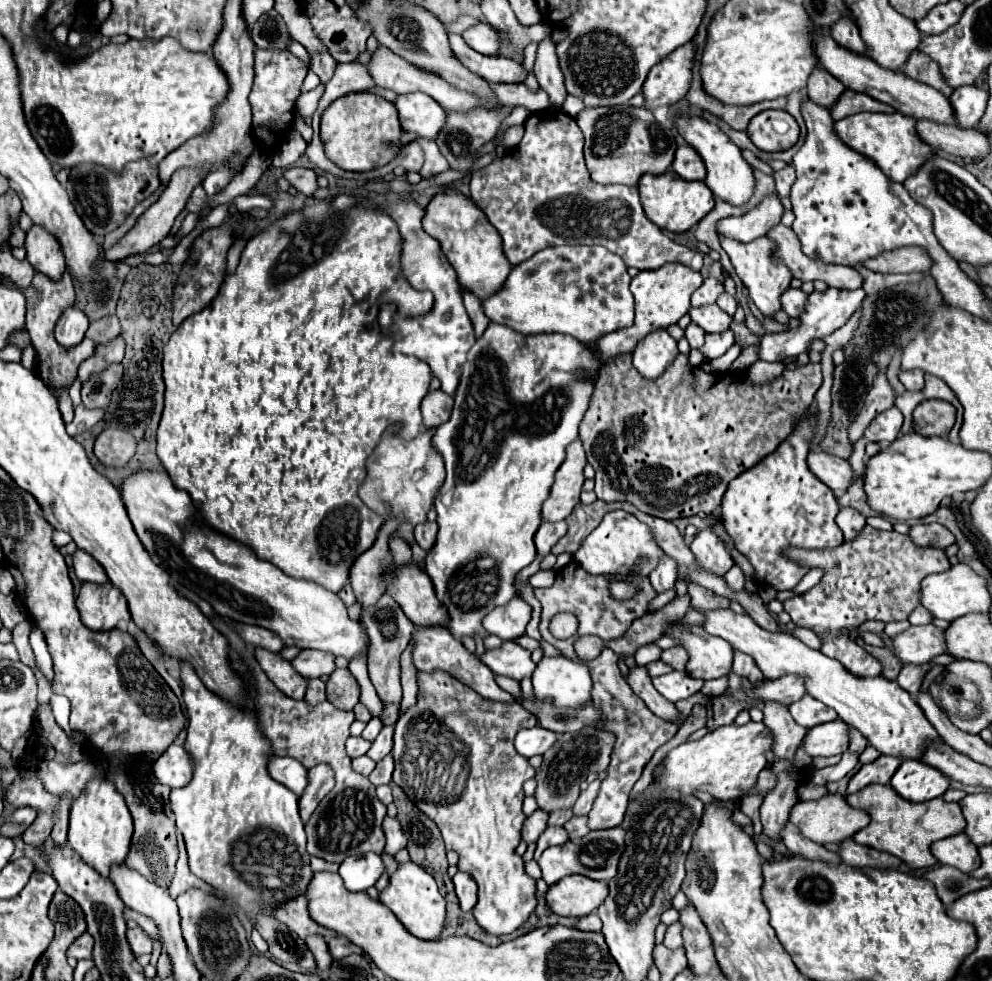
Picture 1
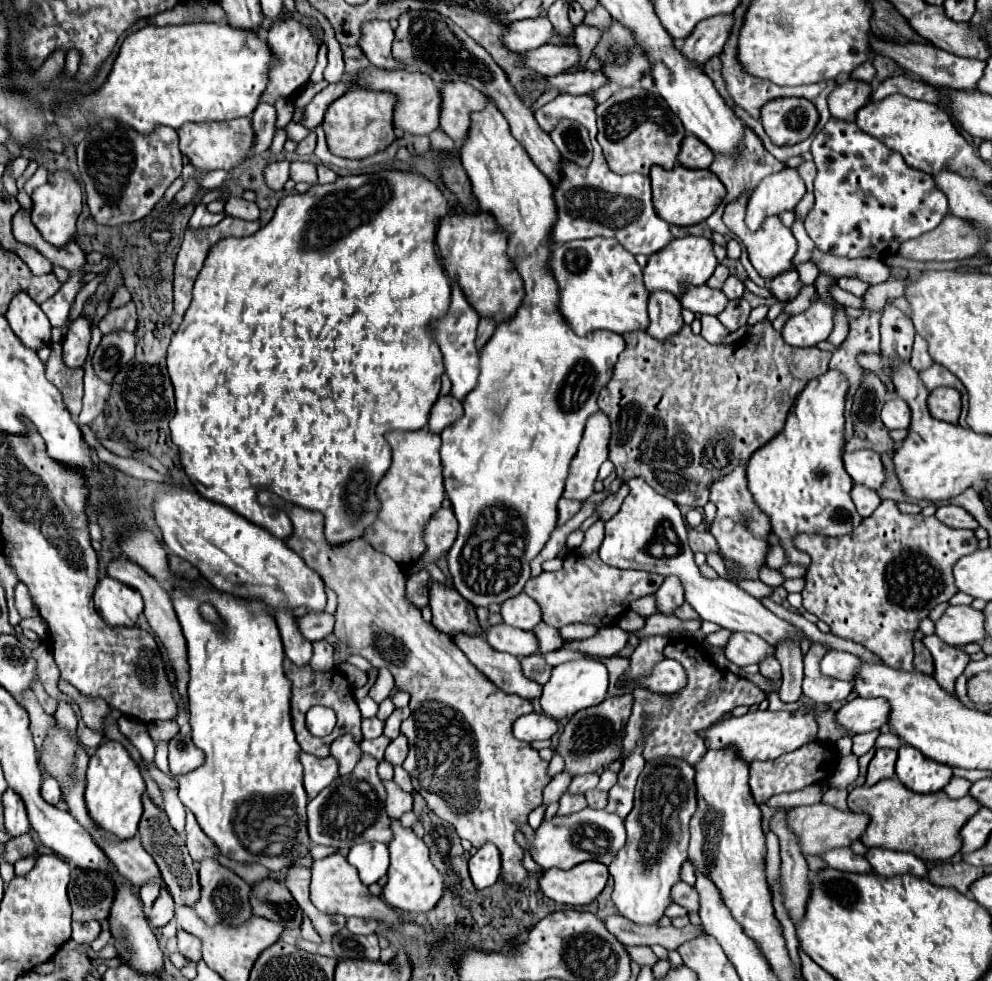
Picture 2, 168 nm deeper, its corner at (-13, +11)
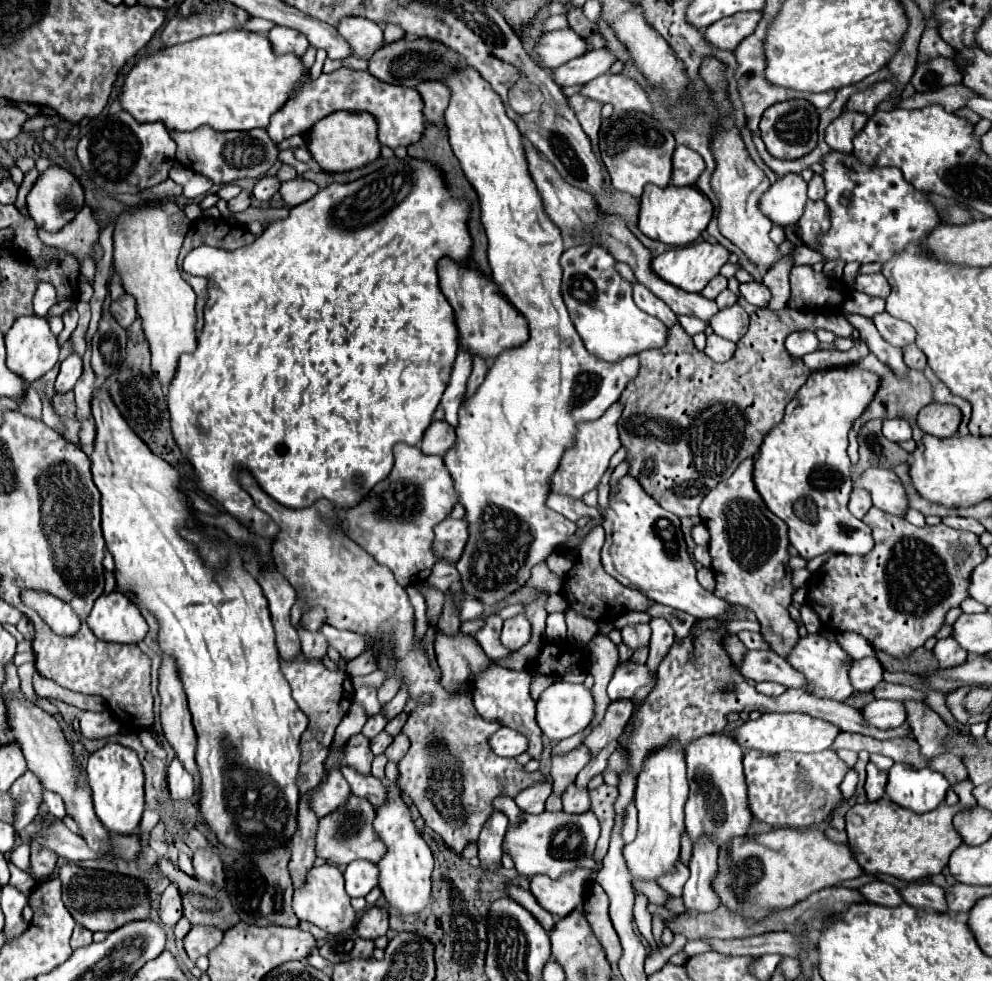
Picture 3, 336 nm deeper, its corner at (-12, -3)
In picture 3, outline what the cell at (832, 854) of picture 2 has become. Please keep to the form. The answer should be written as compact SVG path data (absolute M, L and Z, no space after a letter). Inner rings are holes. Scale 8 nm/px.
M874 881L868 883L860 889L864 893L864 897L876 905L884 905L884 907L898 907L900 903L904 903L902 895L898 889L894 889L890 883L882 883L882 881Z

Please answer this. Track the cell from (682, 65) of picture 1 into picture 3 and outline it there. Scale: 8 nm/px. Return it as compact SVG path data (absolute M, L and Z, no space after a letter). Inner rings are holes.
M740 11L706 27L706 39L720 49L734 49L744 37L754 33L760 19L762 11Z

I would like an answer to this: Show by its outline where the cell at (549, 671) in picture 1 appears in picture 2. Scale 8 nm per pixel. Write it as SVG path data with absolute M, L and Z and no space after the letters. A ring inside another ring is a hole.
M593 659L567 661L567 663L553 667L551 679L543 687L541 707L549 717L559 721L563 717L571 717L579 709L587 709L587 707L593 707L593 705L599 705L601 701L605 701L607 687L609 687L609 673L607 673L607 667L603 663L593 661Z

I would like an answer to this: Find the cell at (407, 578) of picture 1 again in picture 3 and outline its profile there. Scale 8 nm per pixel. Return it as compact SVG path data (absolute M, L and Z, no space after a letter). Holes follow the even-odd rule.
M438 631L434 647L442 671L440 683L446 691L458 689L460 683L470 683L474 675L478 677L490 665L490 659L482 651L482 647L472 637L462 633L448 637Z

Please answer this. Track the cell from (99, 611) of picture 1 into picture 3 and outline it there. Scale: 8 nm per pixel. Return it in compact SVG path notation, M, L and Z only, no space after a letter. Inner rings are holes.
M120 591L102 595L94 603L86 623L98 639L112 643L140 643L148 633L140 609Z

